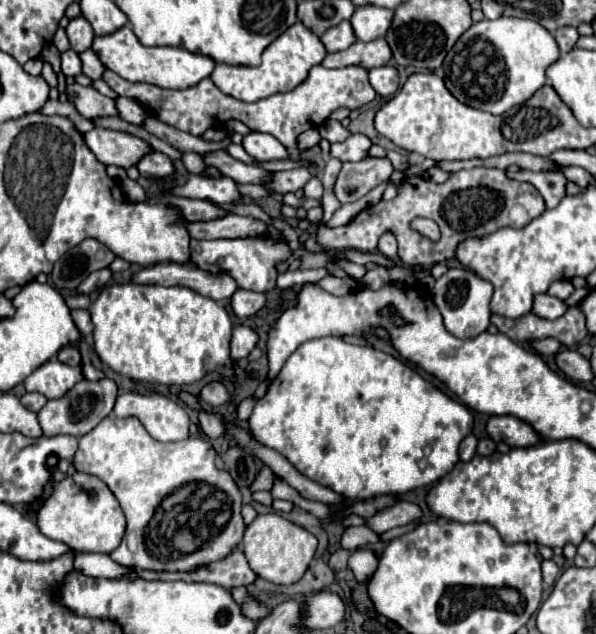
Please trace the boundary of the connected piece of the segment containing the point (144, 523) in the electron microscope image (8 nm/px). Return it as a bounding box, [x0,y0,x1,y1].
[73,417,245,571]

